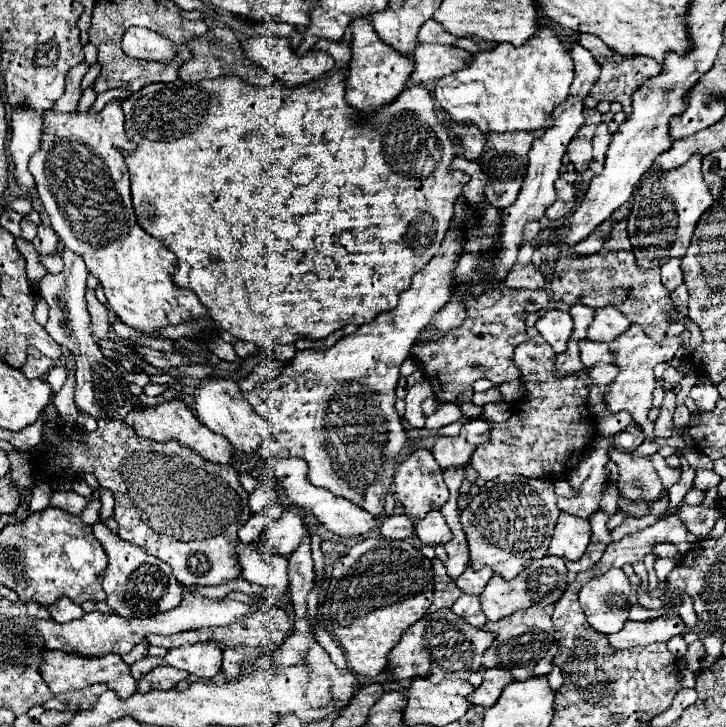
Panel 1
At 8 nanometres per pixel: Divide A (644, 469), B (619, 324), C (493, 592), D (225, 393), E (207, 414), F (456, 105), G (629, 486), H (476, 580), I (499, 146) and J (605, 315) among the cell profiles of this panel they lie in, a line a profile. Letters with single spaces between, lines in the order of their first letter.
A G
B J
C
D E
F
H
I

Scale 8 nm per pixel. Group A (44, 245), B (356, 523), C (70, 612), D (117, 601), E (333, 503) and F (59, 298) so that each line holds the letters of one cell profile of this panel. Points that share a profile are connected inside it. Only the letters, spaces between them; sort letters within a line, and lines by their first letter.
A
B E
C
D
F

